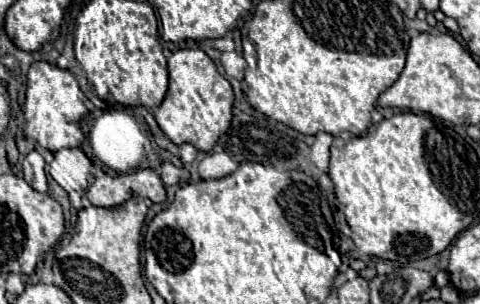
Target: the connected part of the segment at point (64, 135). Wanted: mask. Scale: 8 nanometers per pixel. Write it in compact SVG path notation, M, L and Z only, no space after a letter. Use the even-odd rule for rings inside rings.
M33 62L27 72L27 98L23 104L25 132L33 136L43 148L57 152L61 148L81 146L85 134L81 120L87 114L85 94L79 88L77 78L69 70L61 70L47 62Z

